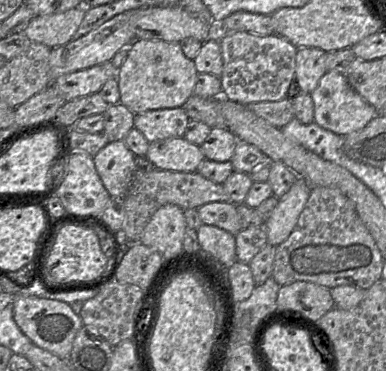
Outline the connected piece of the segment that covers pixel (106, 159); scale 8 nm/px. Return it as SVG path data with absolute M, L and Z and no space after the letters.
M124 141L110 142L94 157L100 179L111 197L125 197L136 173L136 156Z

